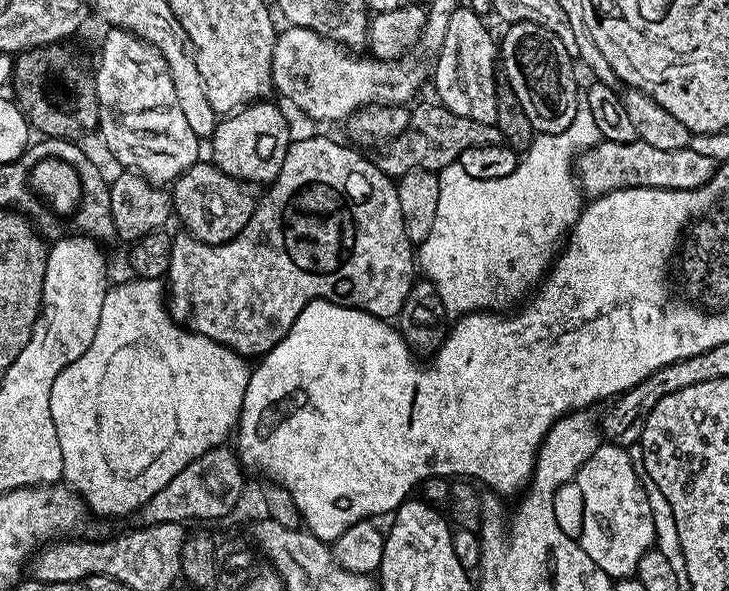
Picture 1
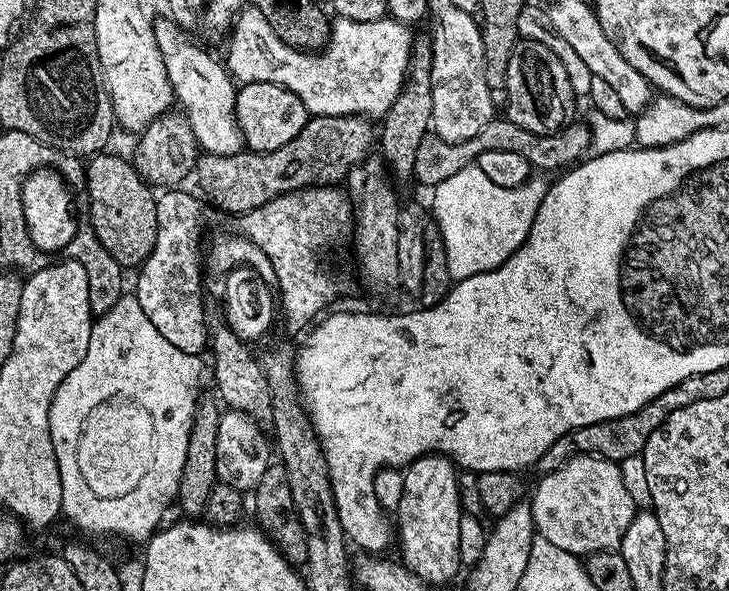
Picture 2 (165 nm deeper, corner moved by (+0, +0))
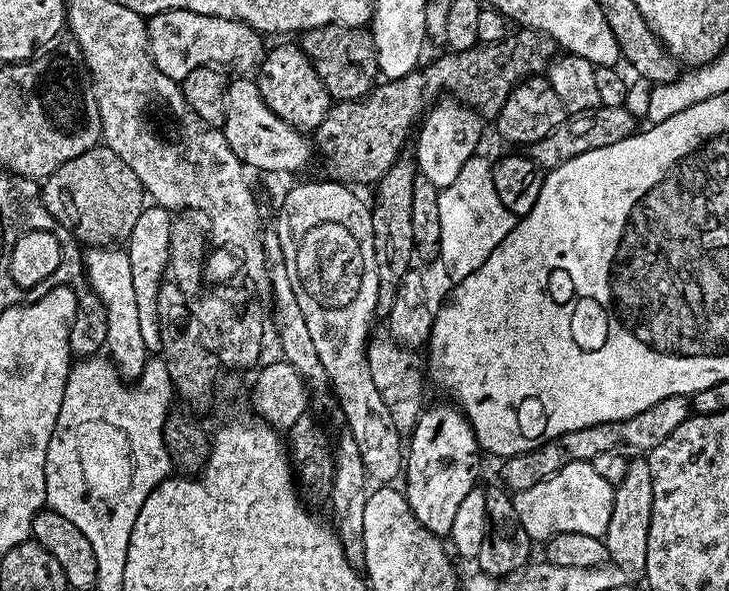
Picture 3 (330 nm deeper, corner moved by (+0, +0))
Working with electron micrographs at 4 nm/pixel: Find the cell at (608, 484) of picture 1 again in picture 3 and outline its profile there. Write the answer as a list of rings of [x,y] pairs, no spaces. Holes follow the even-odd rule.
[[[570,460],[538,486],[515,493],[514,510],[518,510],[522,527],[534,542],[547,542],[550,537],[567,532],[603,538],[614,510],[614,485],[602,478],[589,461]]]

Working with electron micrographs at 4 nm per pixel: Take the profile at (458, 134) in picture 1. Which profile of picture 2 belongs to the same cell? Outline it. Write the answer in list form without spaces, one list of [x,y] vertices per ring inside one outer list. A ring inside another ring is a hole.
[[[493,118],[490,123],[480,131],[479,136],[470,138],[466,142],[446,142],[435,134],[428,134],[418,148],[414,160],[414,180],[427,186],[435,186],[446,182],[453,174],[458,174],[467,164],[475,164],[476,160],[486,150],[514,150],[514,154],[522,154],[532,164],[533,169],[552,172],[555,168],[567,169],[589,151],[592,130],[587,123],[569,122],[558,132],[550,134],[534,134],[530,130],[522,130],[507,118]]]

